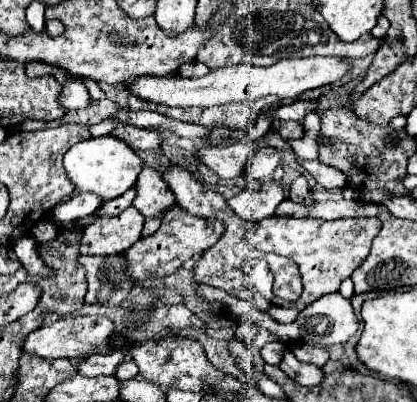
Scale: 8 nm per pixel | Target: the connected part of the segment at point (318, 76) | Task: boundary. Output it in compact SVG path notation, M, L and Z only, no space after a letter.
M311 56L311 58L287 58L279 60L273 66L259 68L253 64L237 64L229 68L209 70L209 74L201 78L177 78L177 76L141 76L129 84L125 84L127 92L141 98L143 102L163 104L169 108L207 108L219 106L229 102L245 102L245 100L259 100L263 96L279 96L279 98L297 98L307 90L333 86L339 84L341 78L351 70L347 60L343 58L325 58L325 56Z

